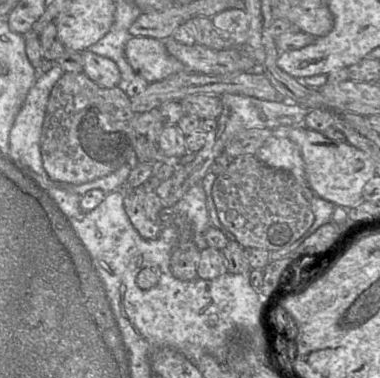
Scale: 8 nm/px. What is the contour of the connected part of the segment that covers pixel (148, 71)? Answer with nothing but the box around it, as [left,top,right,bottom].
[125,37,184,83]

